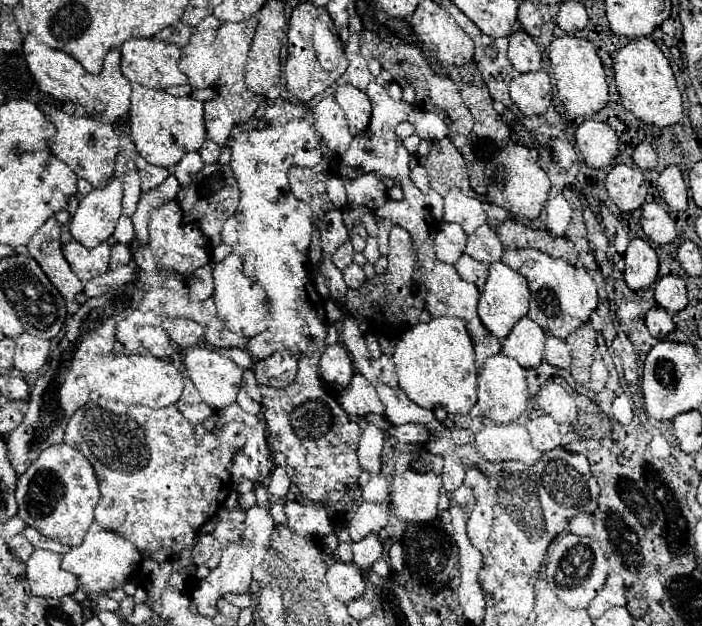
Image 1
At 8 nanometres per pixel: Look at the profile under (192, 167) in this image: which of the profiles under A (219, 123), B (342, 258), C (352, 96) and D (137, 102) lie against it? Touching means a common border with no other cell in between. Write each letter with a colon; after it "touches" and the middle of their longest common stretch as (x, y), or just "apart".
A: apart
B: apart
C: apart
D: touches (181, 157)

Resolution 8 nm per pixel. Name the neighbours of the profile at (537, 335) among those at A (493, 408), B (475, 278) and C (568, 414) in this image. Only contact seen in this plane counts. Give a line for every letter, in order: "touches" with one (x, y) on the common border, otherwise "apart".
A: touches (512, 357)
B: apart
C: apart

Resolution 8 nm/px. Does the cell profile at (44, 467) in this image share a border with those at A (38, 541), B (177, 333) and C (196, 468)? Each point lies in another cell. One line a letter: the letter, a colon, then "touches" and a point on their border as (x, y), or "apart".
A: touches (47, 537)
B: apart
C: touches (93, 472)

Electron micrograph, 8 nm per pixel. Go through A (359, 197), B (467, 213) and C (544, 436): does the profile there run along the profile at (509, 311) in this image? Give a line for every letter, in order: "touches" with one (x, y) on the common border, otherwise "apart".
A: apart
B: apart
C: apart

